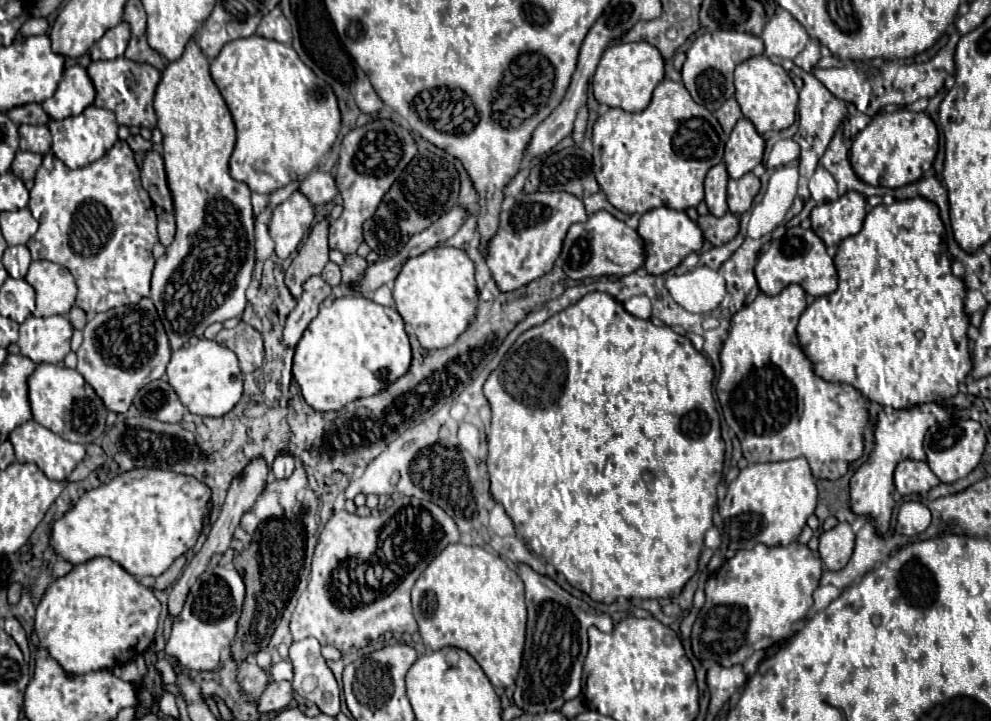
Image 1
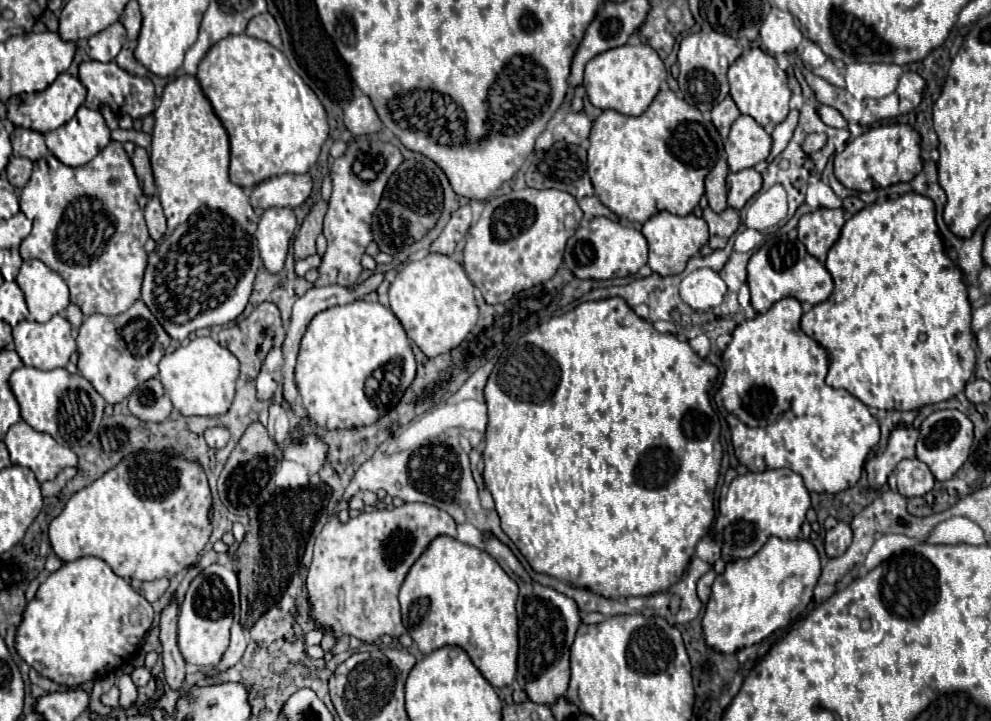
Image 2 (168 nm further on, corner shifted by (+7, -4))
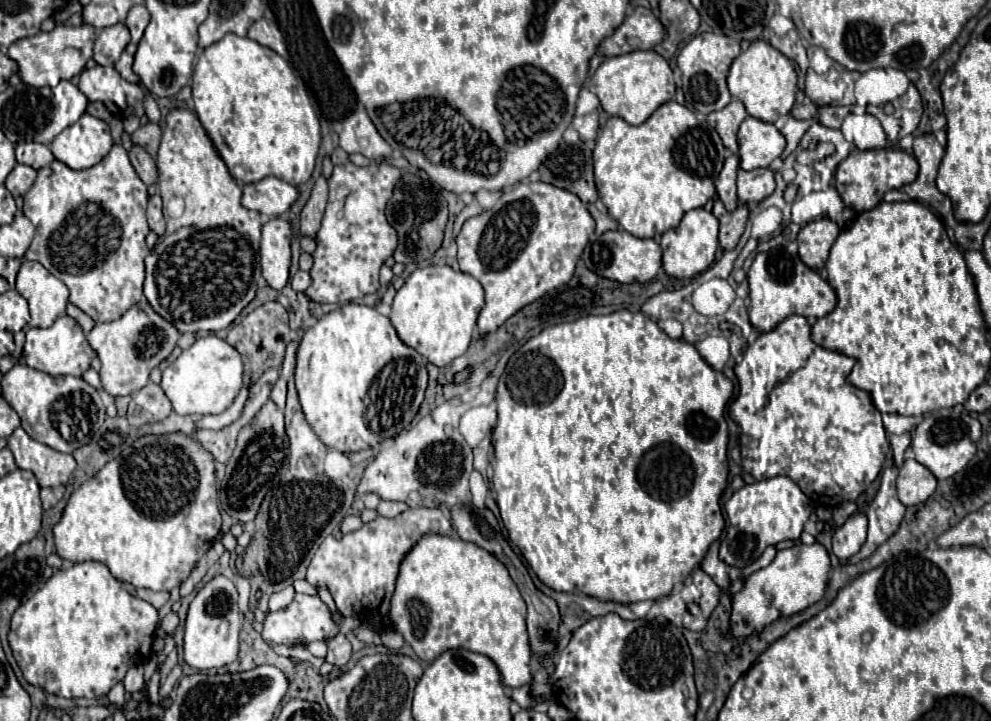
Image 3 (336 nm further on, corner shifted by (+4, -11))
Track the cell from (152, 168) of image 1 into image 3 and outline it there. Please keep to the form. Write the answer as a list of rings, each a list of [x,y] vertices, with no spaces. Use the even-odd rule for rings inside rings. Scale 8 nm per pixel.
[[[133,146],[129,152],[129,158],[137,176],[143,180],[143,184],[153,186],[157,182],[157,166],[155,166],[155,160],[145,152],[145,148]]]

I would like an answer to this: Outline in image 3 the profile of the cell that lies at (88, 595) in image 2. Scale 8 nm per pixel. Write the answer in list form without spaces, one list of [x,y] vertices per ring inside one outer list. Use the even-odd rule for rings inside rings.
[[[81,562],[53,574],[35,596],[15,610],[11,618],[9,646],[29,684],[55,696],[93,700],[105,696],[119,680],[123,680],[131,666],[143,664],[149,658],[157,624],[157,610],[145,600],[131,596],[121,582],[111,576],[105,564]]]

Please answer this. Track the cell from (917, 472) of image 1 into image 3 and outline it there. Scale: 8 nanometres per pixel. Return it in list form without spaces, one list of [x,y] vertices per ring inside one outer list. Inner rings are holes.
[[[907,458],[897,476],[897,494],[905,506],[925,502],[937,488],[937,478],[915,458]]]

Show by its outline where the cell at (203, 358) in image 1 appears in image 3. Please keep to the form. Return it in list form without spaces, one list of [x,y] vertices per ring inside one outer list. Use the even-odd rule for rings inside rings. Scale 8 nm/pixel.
[[[213,334],[199,338],[191,348],[183,350],[181,356],[163,370],[161,380],[161,388],[165,396],[171,400],[173,410],[177,414],[189,416],[191,414],[207,416],[225,412],[233,404],[241,386],[243,386],[243,362],[239,352]]]

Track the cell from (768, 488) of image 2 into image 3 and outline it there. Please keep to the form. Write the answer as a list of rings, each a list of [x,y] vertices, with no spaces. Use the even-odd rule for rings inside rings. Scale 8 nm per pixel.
[[[775,476],[737,490],[725,502],[725,512],[729,518],[729,528],[721,538],[719,558],[729,566],[739,568],[755,562],[767,546],[775,546],[783,540],[799,540],[803,526],[813,512],[813,502],[791,478]]]

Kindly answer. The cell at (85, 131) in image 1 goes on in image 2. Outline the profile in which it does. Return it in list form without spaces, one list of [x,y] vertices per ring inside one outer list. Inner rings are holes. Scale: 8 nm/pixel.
[[[82,105],[72,121],[48,131],[44,137],[48,149],[64,165],[80,167],[90,163],[110,143],[110,129],[100,111]]]

